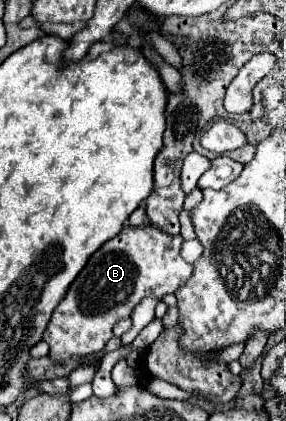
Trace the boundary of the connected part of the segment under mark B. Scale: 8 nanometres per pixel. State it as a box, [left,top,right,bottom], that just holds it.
[44,224,192,362]

